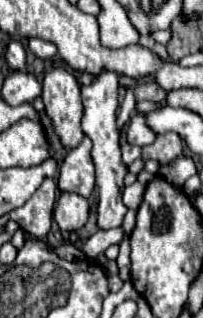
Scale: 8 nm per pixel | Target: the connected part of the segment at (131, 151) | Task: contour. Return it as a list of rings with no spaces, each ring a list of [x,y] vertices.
[[[130,143],[122,145],[122,163],[128,167],[132,165],[136,159],[140,159],[140,147],[134,147]]]

